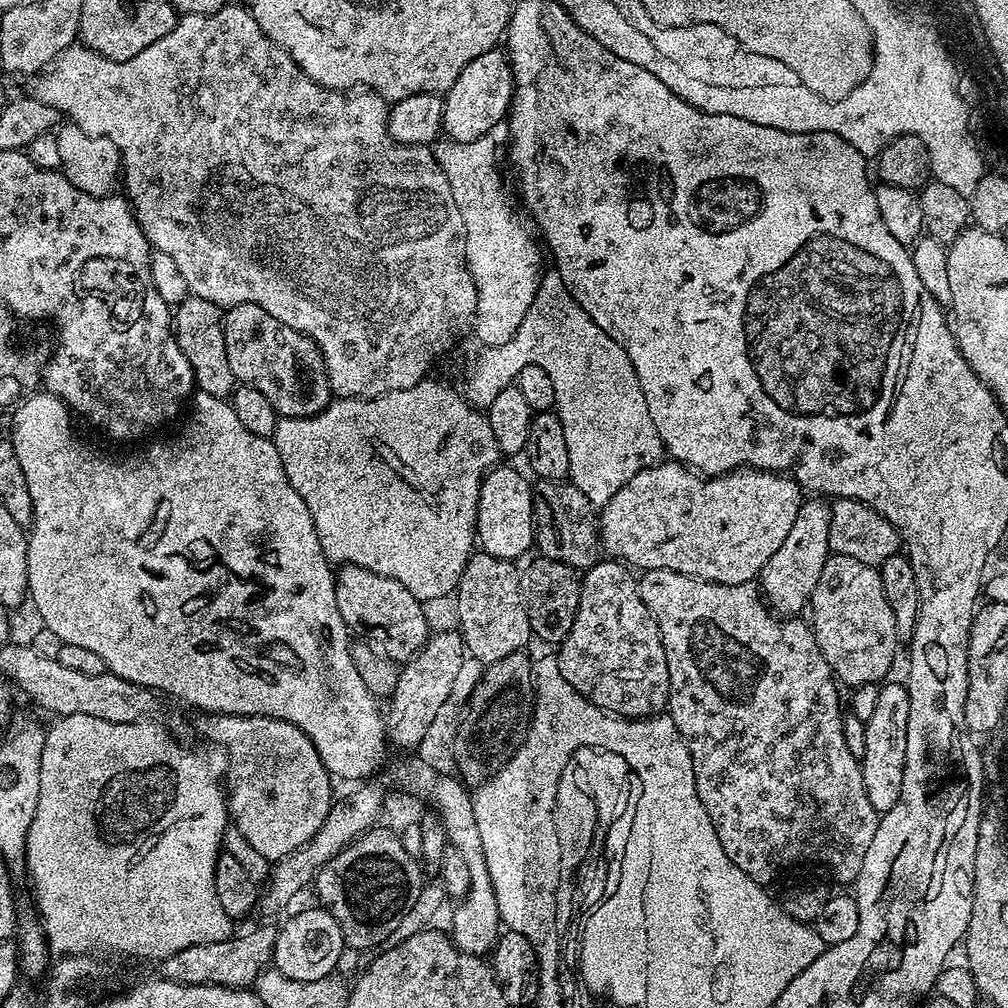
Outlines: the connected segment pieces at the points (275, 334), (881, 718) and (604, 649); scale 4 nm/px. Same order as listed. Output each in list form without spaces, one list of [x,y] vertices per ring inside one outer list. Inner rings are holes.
[[[243,304],[227,309],[224,318],[226,334],[226,358],[230,358],[230,370],[234,378],[245,388],[262,390],[266,398],[270,398],[270,406],[281,417],[285,416],[316,416],[328,407],[334,399],[334,393],[328,377],[328,363],[320,352],[320,347],[306,334],[278,322],[262,306]]]
[[[903,683],[883,685],[878,694],[874,714],[864,722],[866,754],[860,759],[862,786],[866,786],[866,798],[878,814],[890,811],[902,794],[902,778],[906,766],[906,722],[910,722],[910,694]]]
[[[612,558],[601,559],[583,573],[574,626],[554,658],[562,678],[591,704],[613,716],[638,720],[667,709],[670,674],[656,620],[646,610],[637,577],[632,575],[629,565]]]

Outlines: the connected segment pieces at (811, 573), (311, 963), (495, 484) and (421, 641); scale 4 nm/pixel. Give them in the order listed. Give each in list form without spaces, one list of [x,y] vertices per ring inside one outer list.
[[[805,499],[798,510],[798,518],[794,518],[794,526],[790,526],[786,533],[782,546],[778,546],[778,551],[770,557],[770,562],[766,562],[760,572],[758,587],[773,613],[800,614],[811,601],[818,586],[818,578],[822,578],[822,570],[830,555],[828,539],[831,513],[831,507],[823,499]]]
[[[323,906],[304,908],[284,925],[279,925],[276,946],[272,955],[274,967],[294,982],[318,982],[337,971],[336,963],[346,952],[342,926]]]
[[[497,466],[484,477],[478,494],[478,514],[476,515],[476,538],[479,547],[494,558],[513,562],[519,556],[527,557],[534,548],[532,530],[532,489],[529,477],[516,468]]]
[[[344,566],[335,573],[336,578],[336,597],[338,598],[338,614],[342,614],[342,622],[357,637],[379,646],[391,660],[397,662],[407,662],[424,648],[430,635],[428,628],[428,616],[424,613],[425,605],[402,582],[386,578],[382,574],[367,572],[364,568],[355,566]]]

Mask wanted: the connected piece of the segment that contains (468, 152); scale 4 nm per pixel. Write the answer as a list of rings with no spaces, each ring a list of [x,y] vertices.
[[[491,135],[474,142],[440,138],[434,144],[436,160],[446,174],[450,194],[454,194],[454,203],[462,214],[462,226],[466,226],[466,262],[478,290],[474,336],[481,340],[484,348],[502,346],[514,338],[526,318],[526,310],[530,310],[530,302],[534,302],[542,275],[541,249],[538,244],[536,249],[527,230],[516,221],[500,185],[496,144],[492,139]]]

